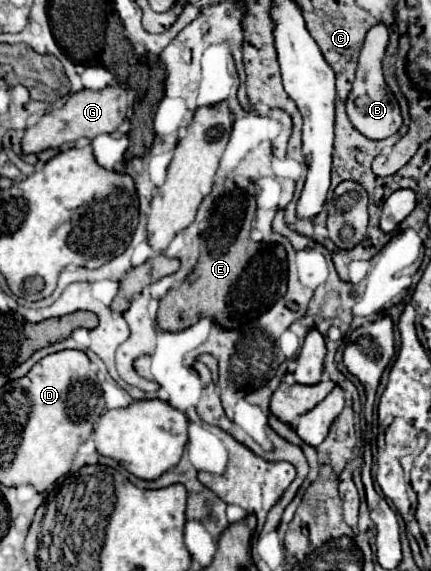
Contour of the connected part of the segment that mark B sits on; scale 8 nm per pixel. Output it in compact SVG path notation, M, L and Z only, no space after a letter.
M376 23L368 31L364 47L360 51L356 81L352 85L352 91L350 91L348 103L346 103L346 111L348 111L352 125L368 139L386 139L402 127L402 115L400 115L398 99L392 95L390 87L384 81L382 61L386 57L386 47L388 47L388 27L384 23Z

